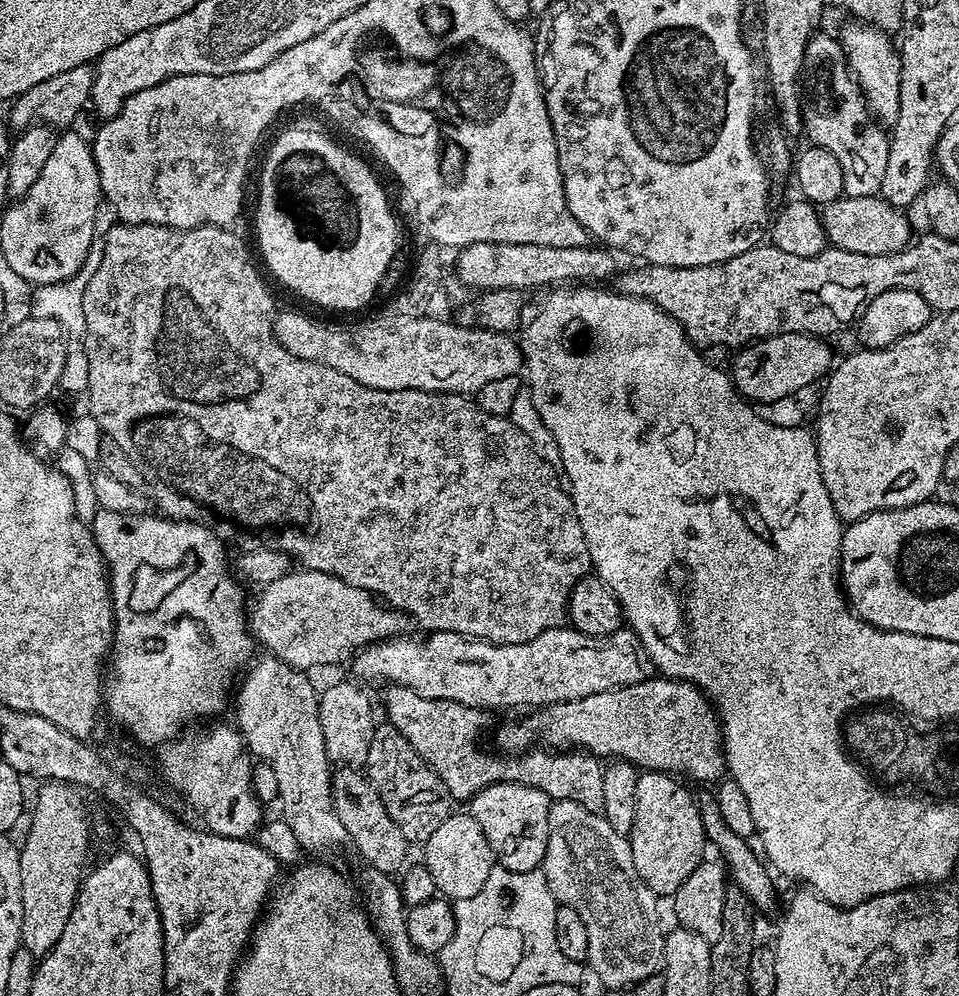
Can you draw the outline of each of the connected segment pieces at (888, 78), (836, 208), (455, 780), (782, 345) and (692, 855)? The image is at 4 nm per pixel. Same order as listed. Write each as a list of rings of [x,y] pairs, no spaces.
[[[852,22],[844,33],[839,33],[838,39],[844,47],[844,56],[848,59],[848,70],[860,87],[869,112],[873,117],[885,120],[884,122],[895,120],[900,93],[900,54],[893,37],[887,32],[878,31],[870,24]]]
[[[879,194],[875,196],[844,196],[823,205],[824,239],[831,247],[850,250],[854,254],[890,254],[907,248],[914,231],[908,225],[903,211],[886,202]]]
[[[389,683],[384,692],[387,723],[398,729],[402,738],[442,778],[453,801],[471,801],[486,786],[525,784],[547,794],[548,799],[569,800],[586,806],[586,810],[603,813],[602,778],[604,764],[591,752],[583,750],[529,750],[519,754],[497,754],[480,748],[485,713],[449,700],[424,698],[412,688]]]
[[[804,332],[778,334],[757,340],[737,351],[732,360],[730,375],[741,396],[757,405],[769,404],[778,398],[796,396],[815,380],[823,381],[833,367],[832,348],[827,339],[808,336]]]
[[[647,770],[641,771],[638,778],[638,810],[630,833],[634,870],[638,870],[638,878],[660,898],[675,896],[678,886],[694,874],[706,856],[706,837],[697,797],[679,782],[675,775]]]

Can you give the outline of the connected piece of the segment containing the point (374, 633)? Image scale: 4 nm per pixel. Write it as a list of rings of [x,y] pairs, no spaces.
[[[291,570],[273,584],[263,585],[261,592],[264,593],[257,598],[256,605],[253,608],[251,605],[250,608],[250,631],[259,643],[261,640],[268,647],[265,649],[271,655],[286,662],[291,668],[313,670],[312,668],[320,668],[323,664],[340,664],[369,644],[391,640],[407,633],[404,631],[410,625],[409,617],[378,602],[373,593],[358,586],[350,586],[342,582],[342,578],[321,572]]]

